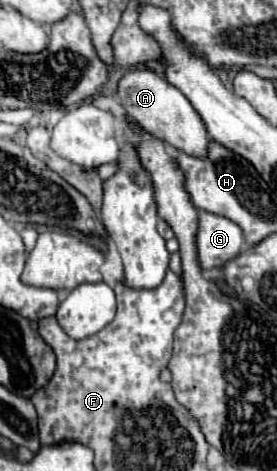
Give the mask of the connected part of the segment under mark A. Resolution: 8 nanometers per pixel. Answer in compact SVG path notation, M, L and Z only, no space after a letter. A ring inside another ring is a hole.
M133 69L127 71L125 77L119 81L119 99L127 115L131 115L147 133L153 137L169 143L171 147L185 151L187 155L195 155L205 159L207 157L207 147L211 143L207 127L199 113L193 109L189 99L175 89L171 83L167 83L163 77L149 69Z

